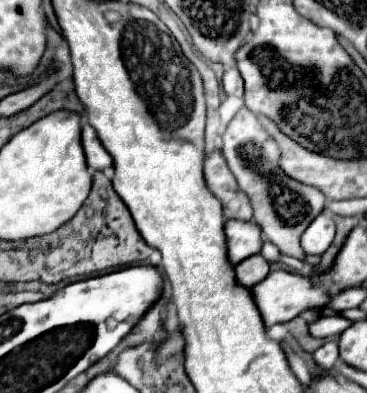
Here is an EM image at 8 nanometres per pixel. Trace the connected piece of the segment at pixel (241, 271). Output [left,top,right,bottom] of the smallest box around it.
[235,253,271,287]

